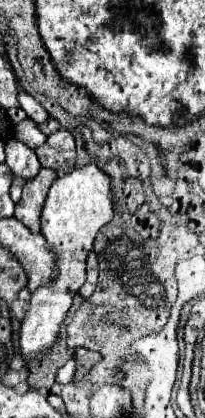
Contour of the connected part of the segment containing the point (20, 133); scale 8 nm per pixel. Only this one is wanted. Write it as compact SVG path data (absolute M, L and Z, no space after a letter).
M24 119L24 121L20 121L16 125L16 139L22 141L24 145L36 149L36 147L40 147L46 141L46 135L30 119Z

